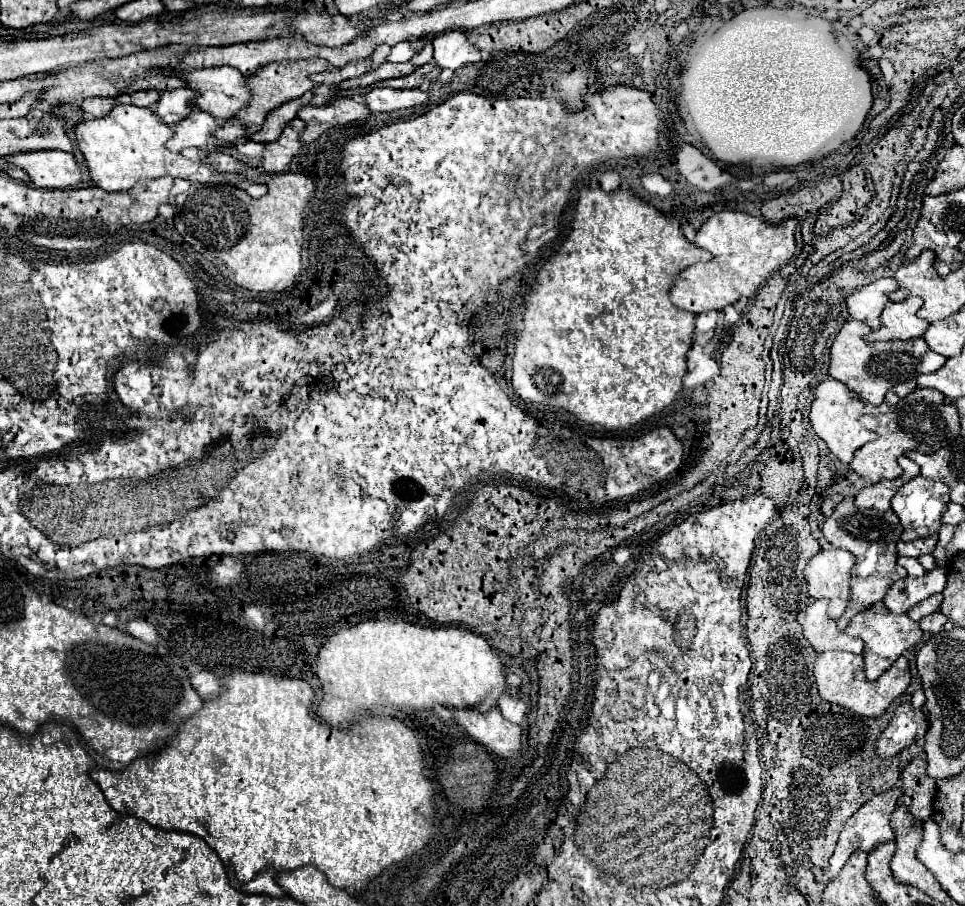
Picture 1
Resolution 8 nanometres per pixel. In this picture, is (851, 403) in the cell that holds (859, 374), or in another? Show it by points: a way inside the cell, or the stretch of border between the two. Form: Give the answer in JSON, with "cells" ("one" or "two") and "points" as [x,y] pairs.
{"cells":"two","points":[[830,377],[843,382],[845,386],[856,392],[863,400],[875,406],[880,406],[884,402],[886,393],[897,384],[916,379]]}

